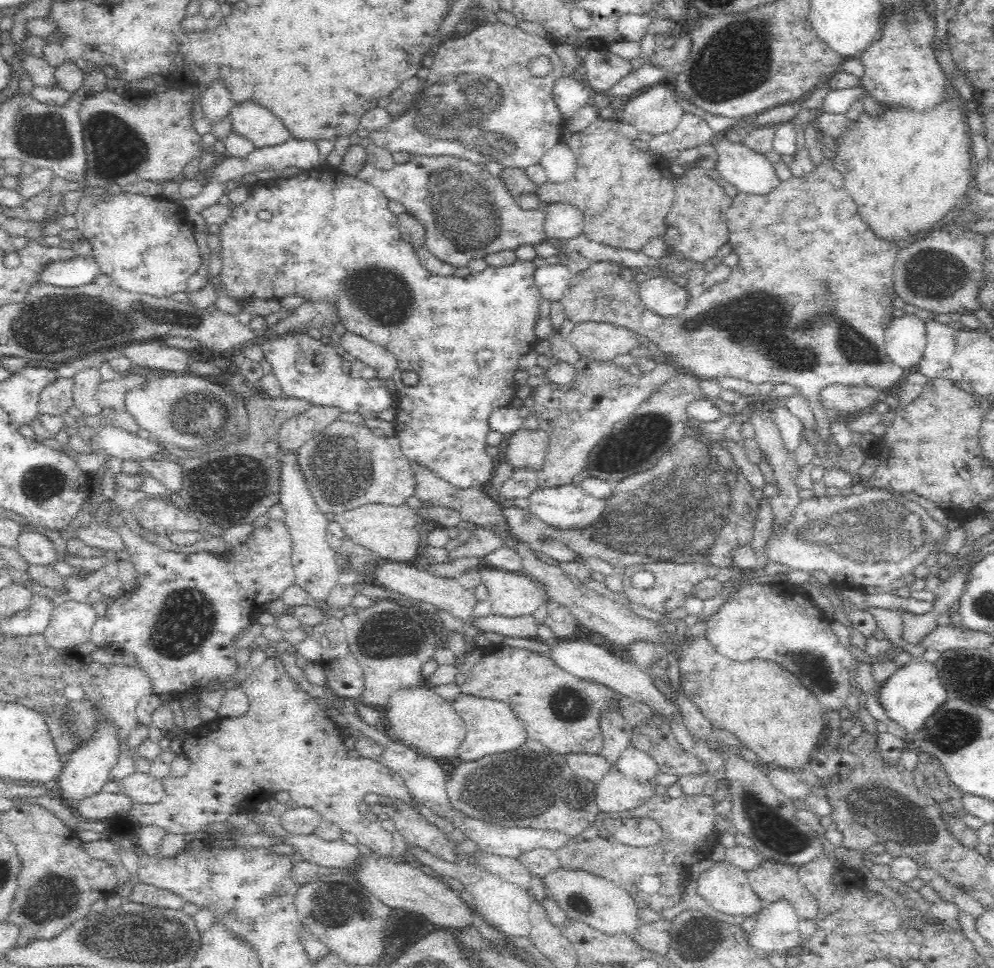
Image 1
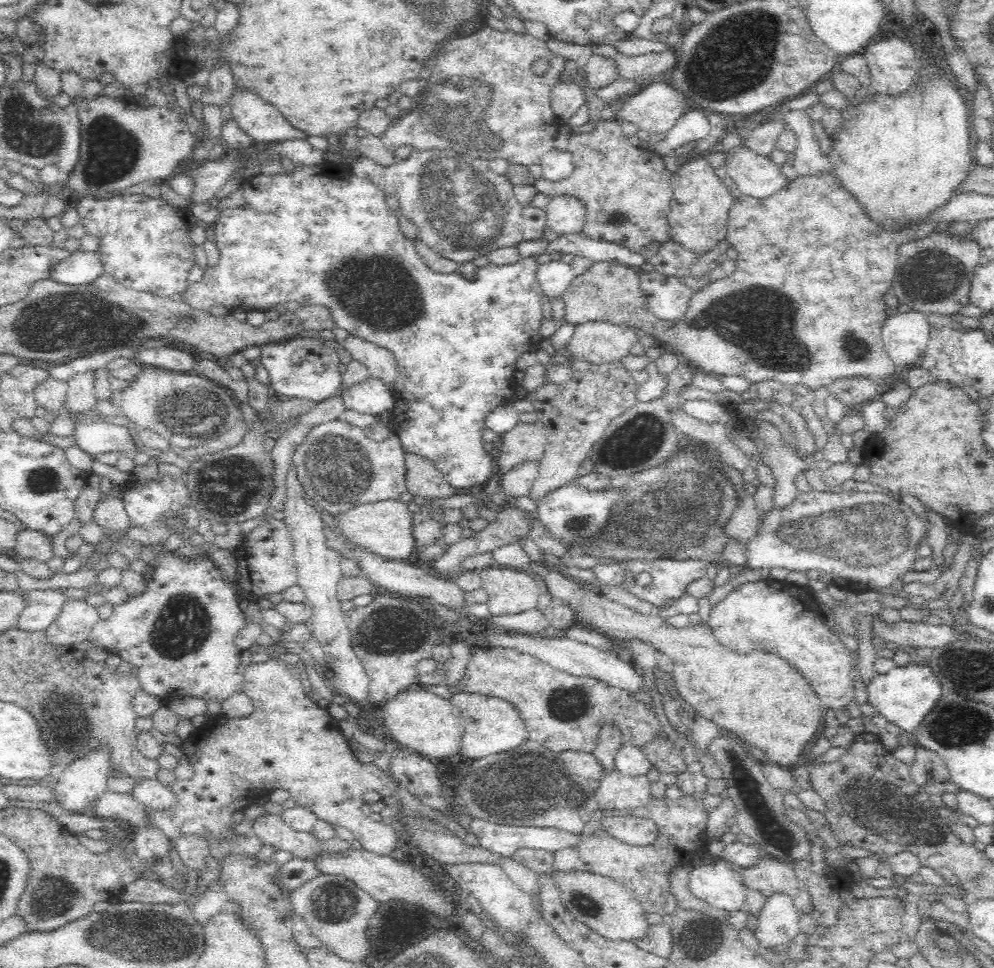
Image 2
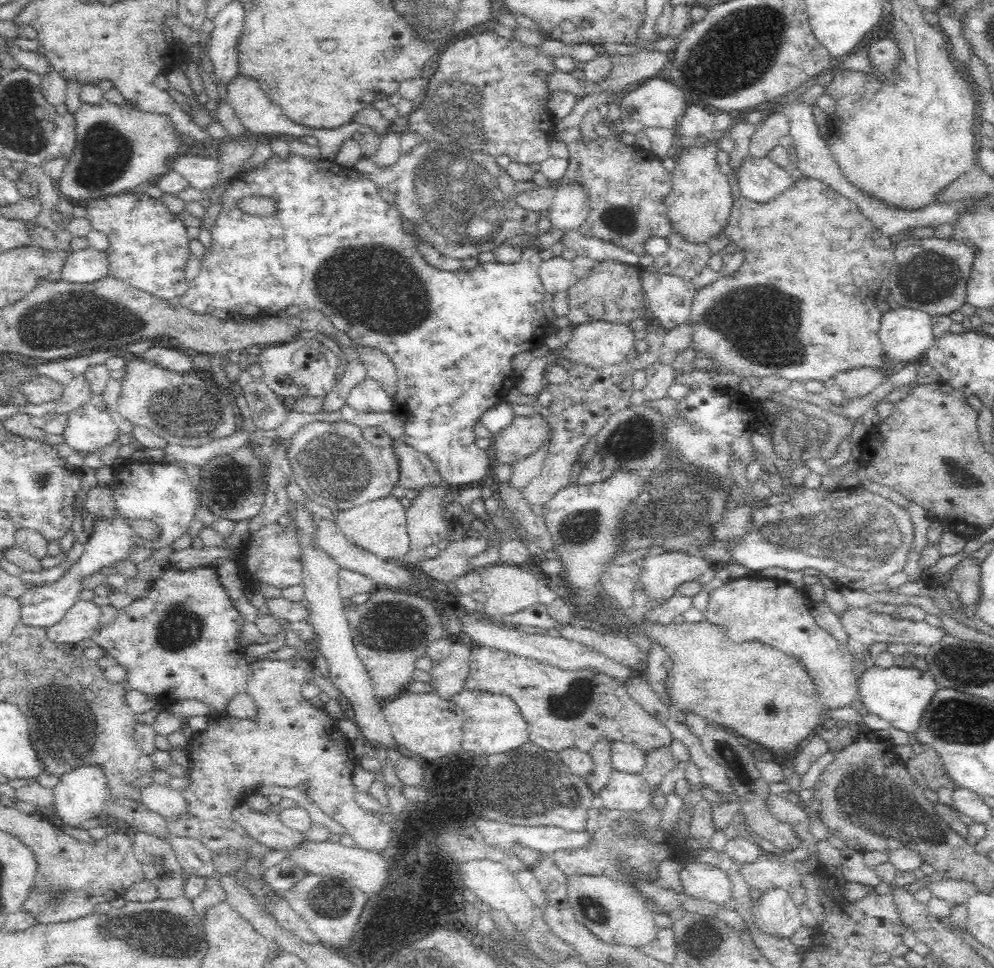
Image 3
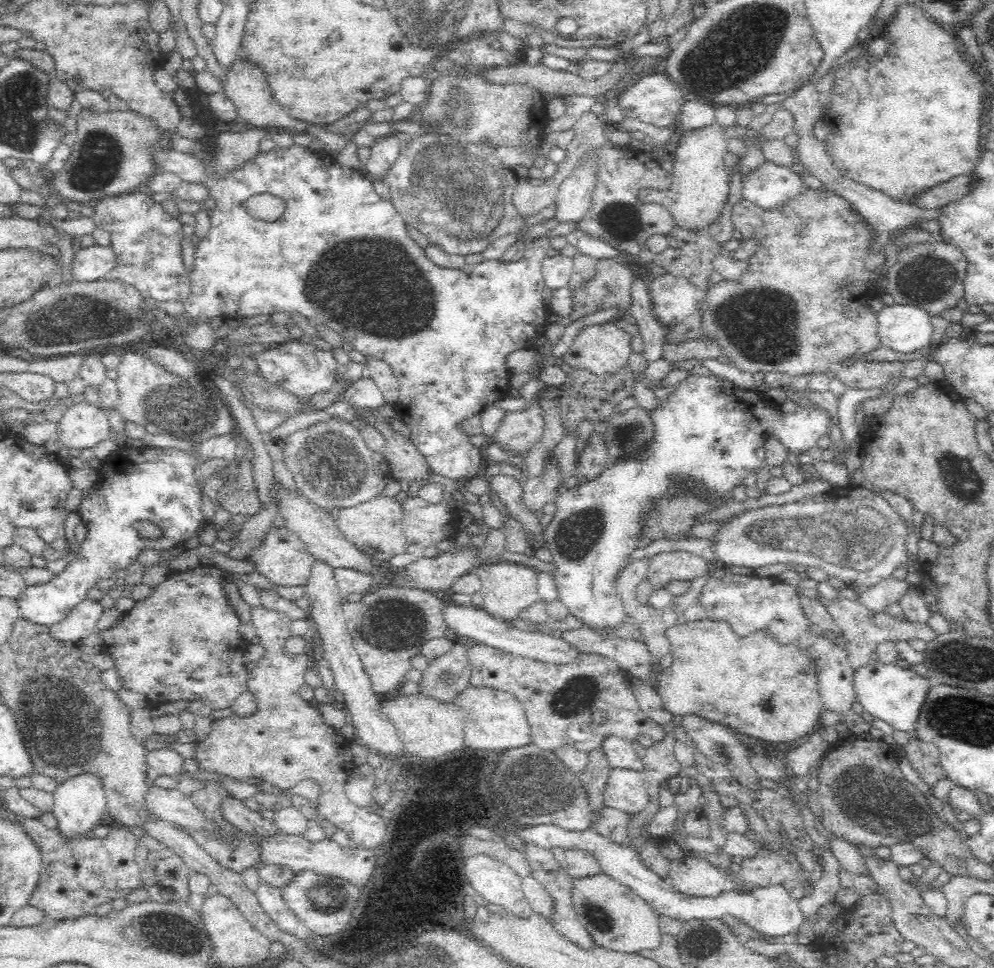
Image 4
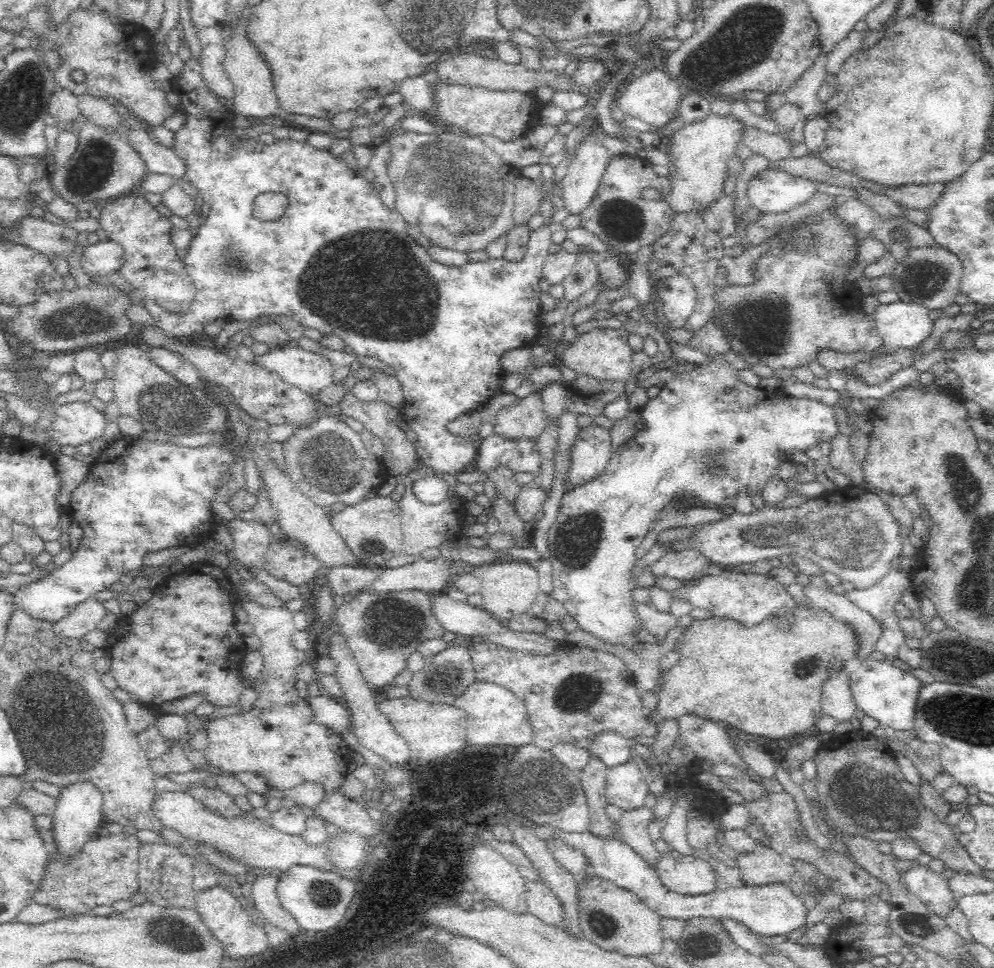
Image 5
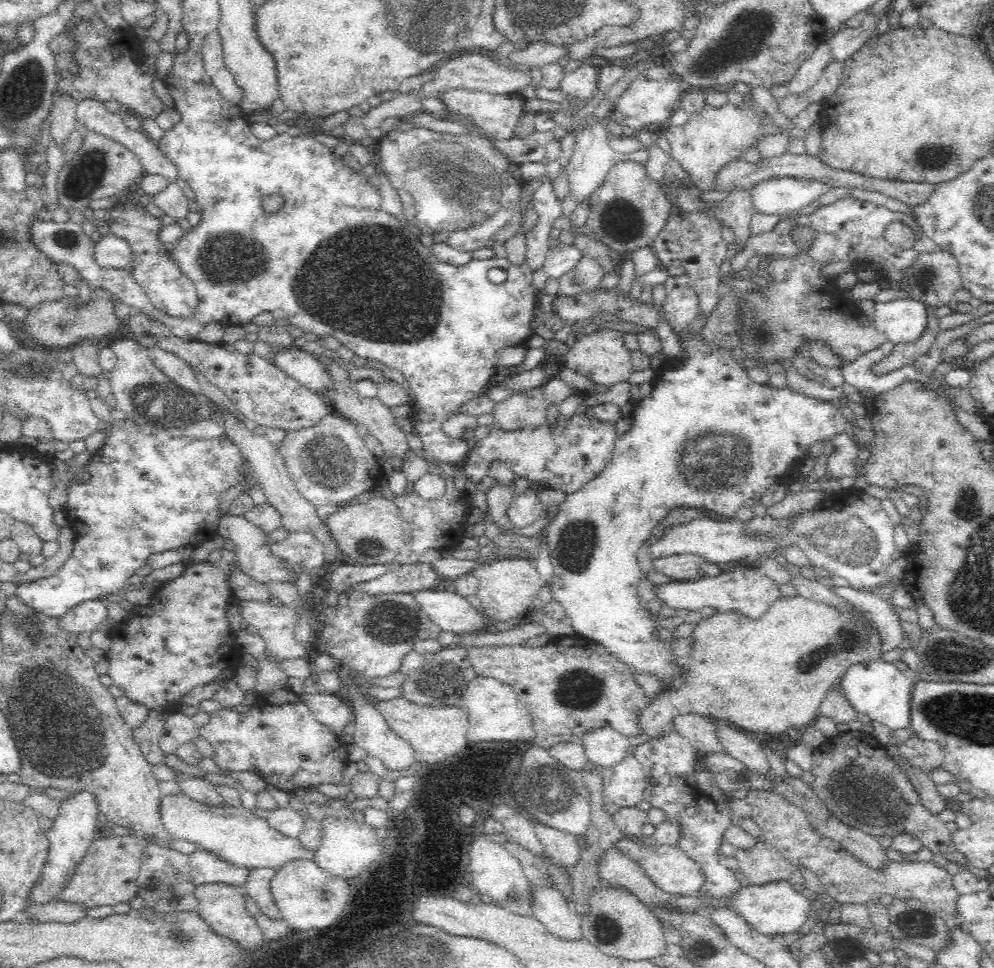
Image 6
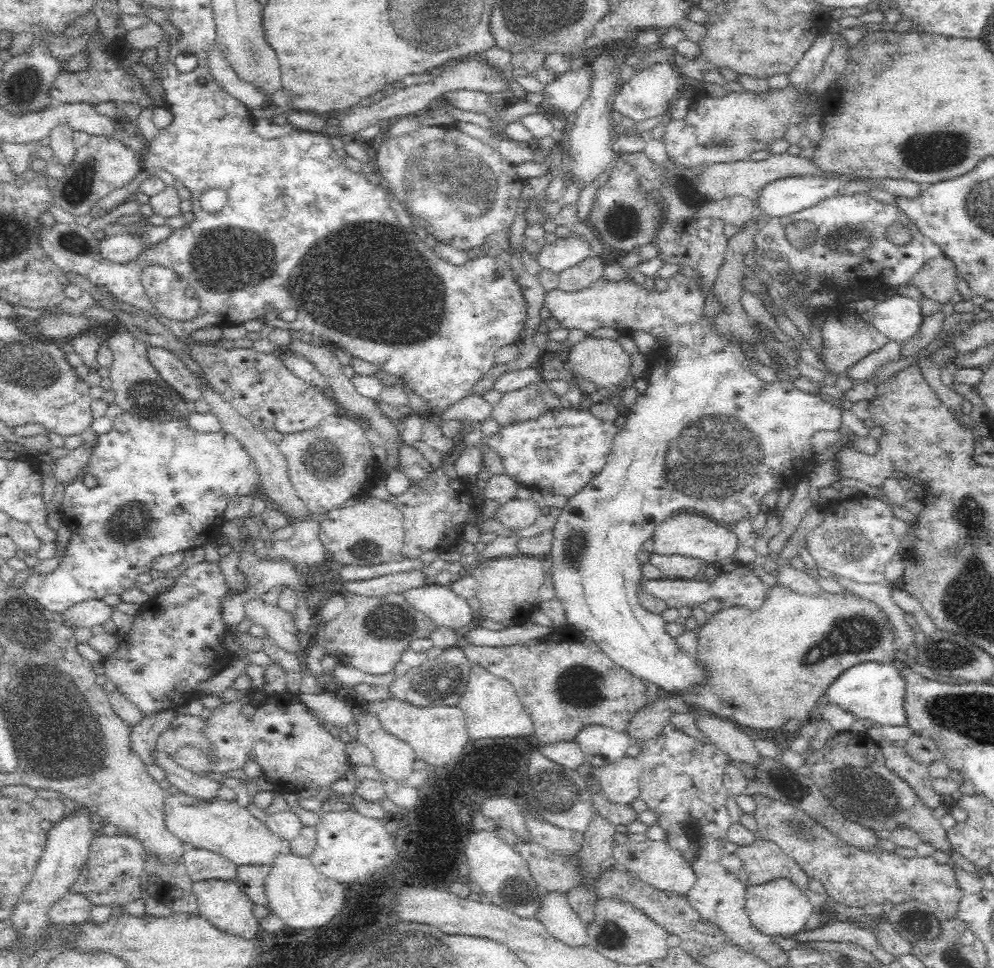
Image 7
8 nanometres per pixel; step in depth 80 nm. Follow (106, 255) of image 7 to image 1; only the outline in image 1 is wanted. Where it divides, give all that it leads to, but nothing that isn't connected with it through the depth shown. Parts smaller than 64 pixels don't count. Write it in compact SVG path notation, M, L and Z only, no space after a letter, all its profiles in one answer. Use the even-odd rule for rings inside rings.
M76 256L45 264L38 273L37 282L58 288L77 287L92 282L98 274L99 266L94 257Z

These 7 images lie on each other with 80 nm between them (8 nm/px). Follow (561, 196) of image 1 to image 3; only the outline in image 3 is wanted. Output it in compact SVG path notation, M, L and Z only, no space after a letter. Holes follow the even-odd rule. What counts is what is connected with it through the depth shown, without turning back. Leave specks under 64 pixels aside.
M610 123L608 124L608 136L596 135L591 139L586 137L578 137L576 140L571 140L567 144L569 150L569 168L567 174L560 179L560 182L554 181L554 184L549 179L546 179L540 172L535 172L533 181L537 188L552 188L560 189L565 185L577 185L584 190L588 204L589 215L586 222L582 224L579 231L586 236L600 238L602 240L612 242L618 246L624 247L630 252L637 255L646 254L644 244L650 238L666 238L673 232L672 225L667 217L667 206L665 198L673 190L672 174L664 169L662 160L656 156L649 147L644 143L633 145L624 144L622 132L626 131L625 123Z

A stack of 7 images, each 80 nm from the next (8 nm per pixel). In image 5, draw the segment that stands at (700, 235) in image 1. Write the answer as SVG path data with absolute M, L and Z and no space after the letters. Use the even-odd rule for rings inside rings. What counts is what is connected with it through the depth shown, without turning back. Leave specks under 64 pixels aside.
M712 114L707 120L696 121L685 124L678 129L671 139L671 154L673 155L673 165L671 166L671 188L667 193L663 193L660 198L675 212L675 214L697 214L702 216L716 200L722 200L724 196L724 183L728 179L727 160L734 155L737 146L742 144L739 140L741 131L739 122L734 121L734 117L718 117Z

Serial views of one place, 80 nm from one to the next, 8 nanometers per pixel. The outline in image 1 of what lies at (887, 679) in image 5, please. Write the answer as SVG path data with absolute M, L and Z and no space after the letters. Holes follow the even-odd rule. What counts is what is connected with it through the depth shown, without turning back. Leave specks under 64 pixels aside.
M919 658L900 667L894 672L888 682L880 688L880 702L884 705L890 720L896 721L906 732L915 734L922 730L924 723L942 704L948 702L950 692L945 682L938 675L938 668L932 662Z

